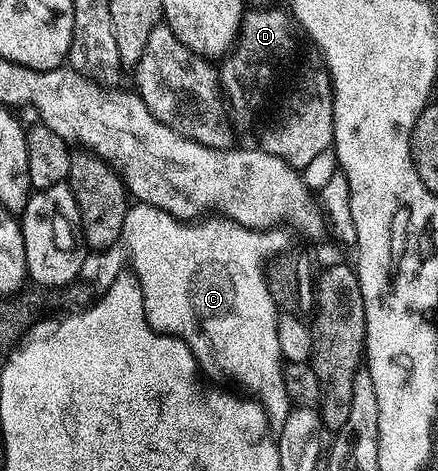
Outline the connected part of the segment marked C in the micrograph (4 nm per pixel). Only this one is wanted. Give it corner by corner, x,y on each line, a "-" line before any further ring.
137,202
130,205
125,217
123,238
126,243
129,241
129,252
133,256
131,269
141,279
143,308
151,328
158,334
174,334
182,338
187,348
191,348
198,367
210,379
242,386
237,388
261,403
274,427
284,426
291,409
291,399
285,387
279,348
279,311
273,302
273,293
269,291
266,267
261,267
261,254
253,239
256,238
254,231
220,216
209,216
204,220
172,218
159,208

